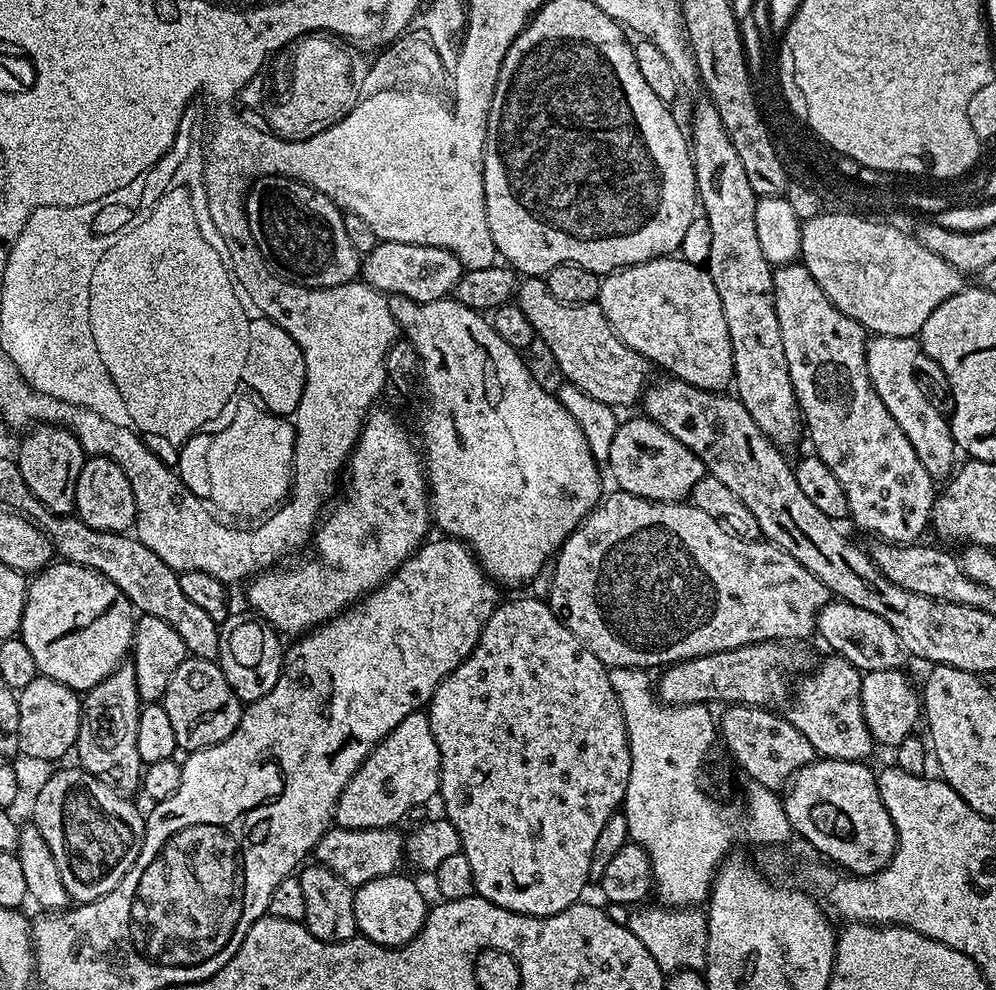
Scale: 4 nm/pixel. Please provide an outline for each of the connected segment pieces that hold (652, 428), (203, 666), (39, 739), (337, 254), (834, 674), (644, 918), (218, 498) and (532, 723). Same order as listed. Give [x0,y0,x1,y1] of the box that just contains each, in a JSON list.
[[606,418,706,504],[162,658,242,752],[18,675,81,762],[244,176,361,288],[787,654,874,762],[628,906,708,974],[206,402,296,518],[426,599,632,916]]

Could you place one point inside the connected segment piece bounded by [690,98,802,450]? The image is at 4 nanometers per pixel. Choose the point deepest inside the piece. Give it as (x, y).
(743, 278)

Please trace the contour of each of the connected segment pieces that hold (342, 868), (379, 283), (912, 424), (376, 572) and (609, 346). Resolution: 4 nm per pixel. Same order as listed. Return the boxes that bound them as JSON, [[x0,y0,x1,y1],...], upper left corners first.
[[314,827,405,890],[362,240,466,306],[866,335,958,482],[247,407,433,637],[514,276,650,406]]

